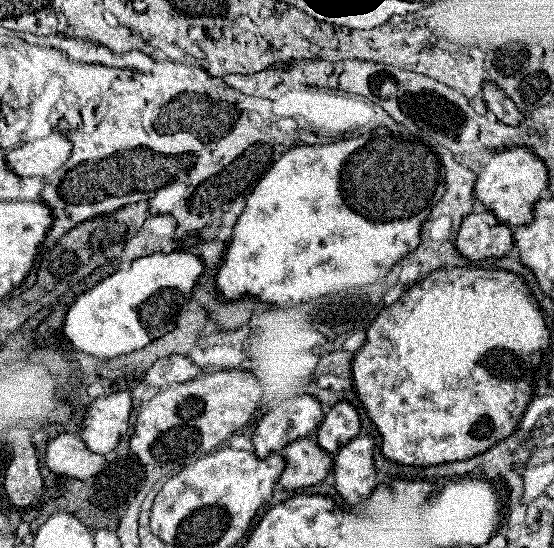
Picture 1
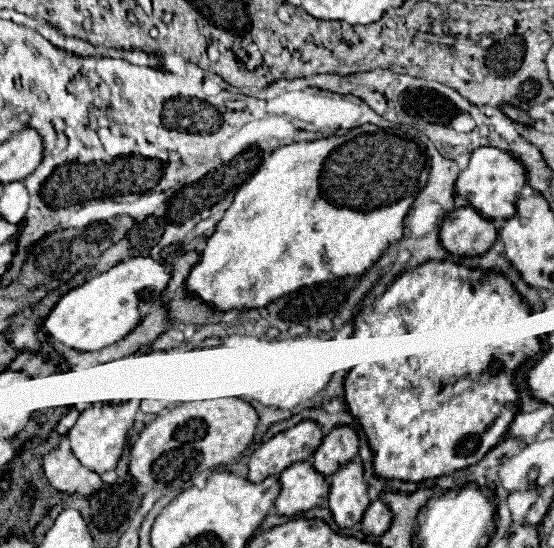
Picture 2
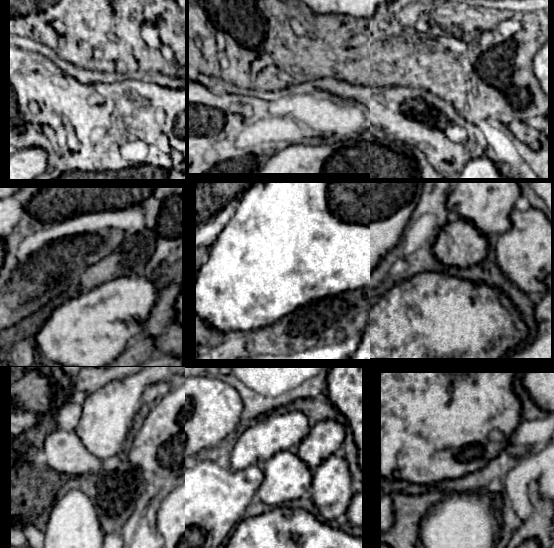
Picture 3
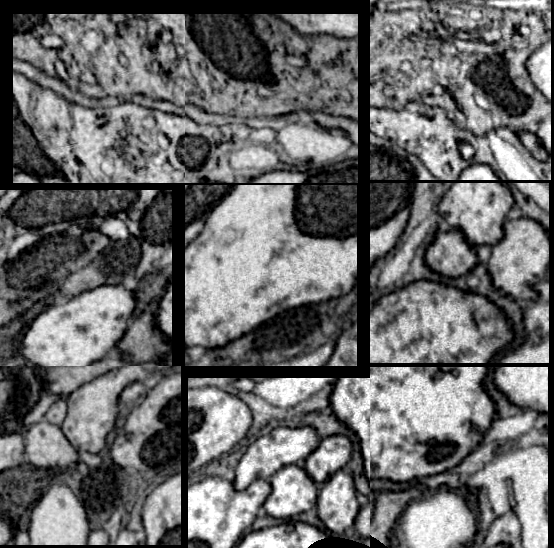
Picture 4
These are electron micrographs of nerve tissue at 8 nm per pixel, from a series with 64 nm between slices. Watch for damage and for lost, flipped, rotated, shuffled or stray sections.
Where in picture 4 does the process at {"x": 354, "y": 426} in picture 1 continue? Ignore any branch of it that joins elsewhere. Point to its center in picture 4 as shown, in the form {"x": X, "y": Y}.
{"x": 335, "y": 452}

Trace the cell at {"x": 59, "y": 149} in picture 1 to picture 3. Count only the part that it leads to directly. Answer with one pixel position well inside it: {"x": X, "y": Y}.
{"x": 14, "y": 173}

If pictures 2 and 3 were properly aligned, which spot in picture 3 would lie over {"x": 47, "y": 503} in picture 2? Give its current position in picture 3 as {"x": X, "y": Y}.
{"x": 53, "y": 487}

